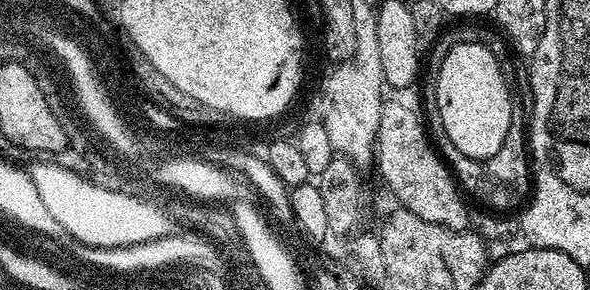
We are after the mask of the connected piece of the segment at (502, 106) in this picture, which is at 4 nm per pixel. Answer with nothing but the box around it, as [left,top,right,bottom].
[437,41,511,163]

